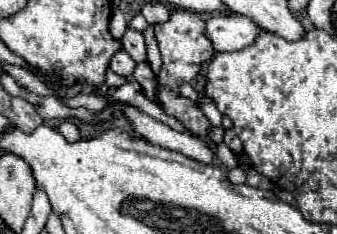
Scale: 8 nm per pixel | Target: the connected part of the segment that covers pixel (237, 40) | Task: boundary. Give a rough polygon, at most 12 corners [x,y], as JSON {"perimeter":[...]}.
{"perimeter":[[214,16],[206,34],[216,52],[254,44],[262,28],[248,16]]}

